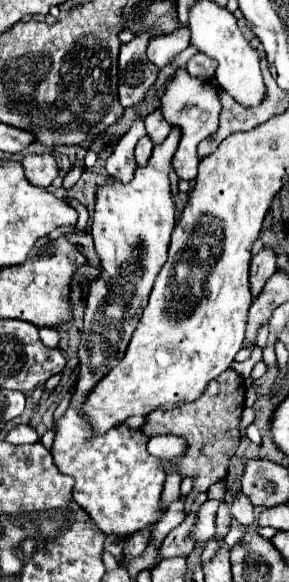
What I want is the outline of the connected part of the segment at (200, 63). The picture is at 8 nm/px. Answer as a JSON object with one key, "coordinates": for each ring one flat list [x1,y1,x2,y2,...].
{"coordinates":[[197,53,193,55,189,61,187,61,187,71,193,75,193,77,213,77,215,75,215,59,203,55,203,53]]}

